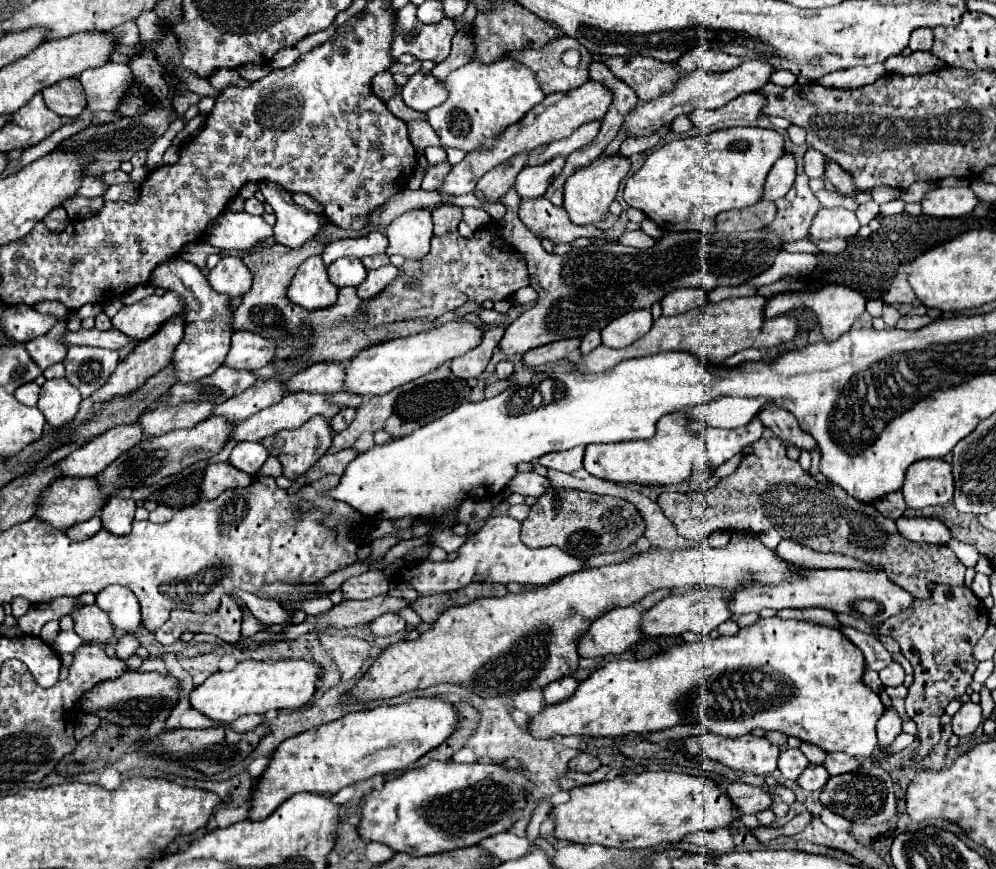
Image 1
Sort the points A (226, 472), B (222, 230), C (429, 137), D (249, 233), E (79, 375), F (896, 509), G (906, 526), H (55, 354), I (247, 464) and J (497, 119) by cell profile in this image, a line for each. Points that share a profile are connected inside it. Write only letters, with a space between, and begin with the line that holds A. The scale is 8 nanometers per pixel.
A
B D
C
E
F
G
H
I
J

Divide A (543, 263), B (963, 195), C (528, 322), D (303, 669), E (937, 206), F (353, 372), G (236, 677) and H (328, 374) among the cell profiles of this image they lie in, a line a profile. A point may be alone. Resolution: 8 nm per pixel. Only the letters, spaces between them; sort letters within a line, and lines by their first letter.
A C
B E
D G
F
H

